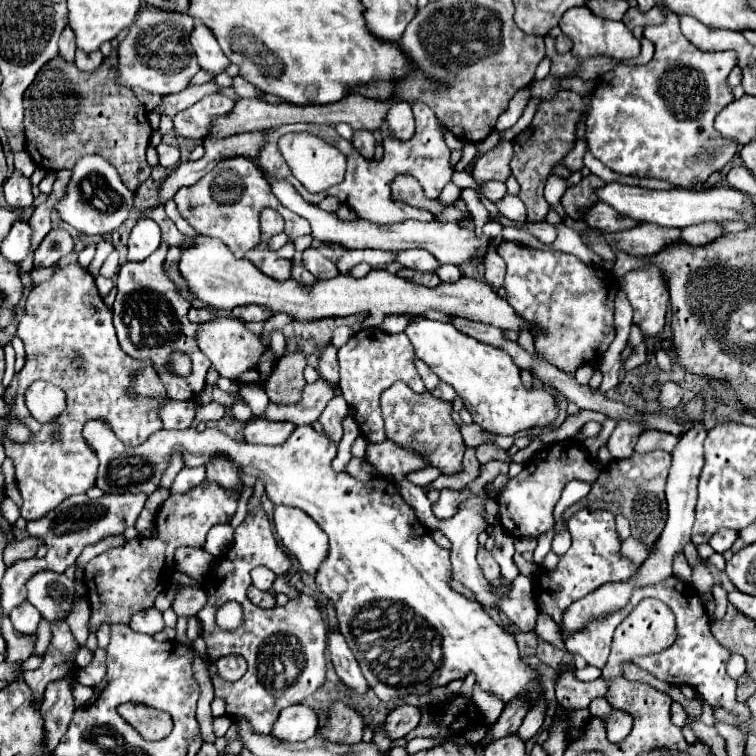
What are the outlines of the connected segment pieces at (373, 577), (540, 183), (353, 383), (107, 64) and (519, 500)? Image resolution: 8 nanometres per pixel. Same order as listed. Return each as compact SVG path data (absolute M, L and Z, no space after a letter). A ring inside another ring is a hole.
M98 419L88 421L82 435L98 454L100 464L96 486L104 494L154 494L174 454L180 454L184 466L188 468L206 466L214 458L226 458L234 462L244 474L262 480L266 494L274 504L296 506L308 512L310 518L316 520L316 524L328 534L330 544L328 558L316 572L318 590L334 602L340 632L354 652L364 678L380 700L400 700L408 694L422 696L438 686L446 686L452 680L464 678L470 670L476 672L476 682L484 690L498 694L506 704L522 692L530 692L530 700L534 702L544 690L536 674L520 660L514 636L500 628L478 602L472 602L452 590L450 552L432 540L430 532L418 522L414 510L402 498L396 484L384 476L372 476L368 482L360 482L346 472L336 472L332 468L336 442L320 436L312 426L296 426L288 440L278 446L252 446L248 442L238 442L218 428L206 428L204 432L198 432L196 428L162 428L138 446L124 446L109 424Z
M560 90L550 102L540 102L532 124L514 138L514 158L510 162L512 174L520 184L520 198L526 204L528 222L544 222L550 204L544 198L544 182L552 168L570 152L576 140L576 122L582 114L584 98L572 90Z
M366 328L356 332L340 350L338 350L338 364L340 364L340 390L344 400L354 412L354 420L360 426L362 436L368 442L384 442L384 420L380 408L380 395L386 388L392 386L396 380L406 382L414 392L419 394L426 391L420 374L414 366L414 350L406 334L388 334L380 328Z
M113 50L112 56L108 56L100 70L96 74L80 74L76 66L66 66L66 62L56 56L52 62L48 62L32 86L28 86L24 94L24 126L26 126L26 152L32 156L36 166L44 170L70 170L82 156L98 154L104 160L108 160L120 174L122 182L136 190L152 172L152 168L146 162L146 148L150 144L152 128L148 122L146 108L138 102L134 92L130 88L124 88L118 82L118 54Z
M554 442L552 446L542 450L534 460L530 460L518 476L510 478L508 488L504 488L498 502L502 520L500 524L514 538L538 538L540 534L544 534L554 526L552 510L560 500L564 486L570 480L582 480L592 484L598 478L598 474L600 470L596 468L596 462L586 456L580 444Z

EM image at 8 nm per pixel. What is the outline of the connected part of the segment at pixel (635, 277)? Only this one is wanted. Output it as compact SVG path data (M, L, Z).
M640 268L620 278L620 288L626 292L634 308L634 324L644 338L654 338L666 324L668 288L658 268Z

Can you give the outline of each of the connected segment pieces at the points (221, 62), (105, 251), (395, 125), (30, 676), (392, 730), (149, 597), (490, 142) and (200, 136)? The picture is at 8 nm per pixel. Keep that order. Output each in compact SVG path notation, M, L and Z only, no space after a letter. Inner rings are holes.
M202 22L194 24L194 30L190 34L190 44L192 44L192 48L194 48L196 56L198 56L200 66L206 68L206 70L212 70L214 76L218 72L222 72L230 64L230 60L220 50L214 34Z
M100 242L98 246L96 246L96 256L94 256L94 260L92 260L92 264L88 266L88 272L96 278L98 276L98 270L100 270L100 266L102 266L102 262L108 258L108 254L114 250L114 246L110 244L110 242Z
M398 102L392 110L388 110L388 124L396 138L408 140L414 134L414 118L408 102Z
M66 622L52 628L52 642L48 646L48 652L44 654L44 662L34 672L24 674L24 682L32 688L36 700L42 698L46 684L72 670L74 646L76 642Z
M404 704L390 710L384 720L384 732L390 740L400 740L414 730L420 722L421 712L418 708Z
M202 482L186 492L186 496L170 496L156 516L158 536L138 536L120 548L110 548L92 558L84 568L84 584L88 602L92 606L90 630L96 630L102 622L128 624L130 618L154 604L154 598L170 584L174 552L178 546L202 548L206 534L216 524L228 524L236 512L236 504L214 482ZM176 504L176 506L168 506Z
M494 130L492 134L490 134L487 138L483 141L476 143L477 153L476 157L483 156L486 152L489 152L498 142L500 141L500 137Z
M210 94L186 108L184 112L178 112L174 116L174 130L192 140L204 140L204 134L208 134L208 122L216 114L228 114L232 110L232 98L224 94Z

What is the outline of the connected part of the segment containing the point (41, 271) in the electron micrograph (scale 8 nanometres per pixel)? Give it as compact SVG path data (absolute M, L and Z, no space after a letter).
M52 266L52 268L34 268L30 272L30 276L32 276L32 282L34 284L40 284L40 282L50 280L54 276L54 272L56 272L56 266Z

